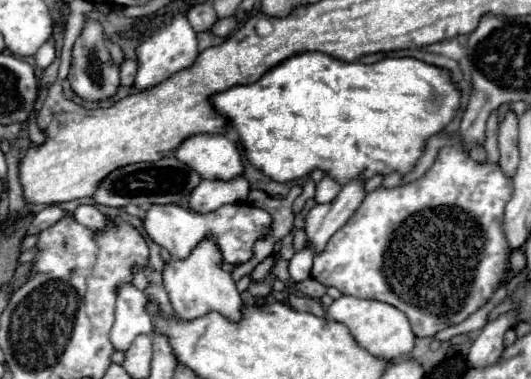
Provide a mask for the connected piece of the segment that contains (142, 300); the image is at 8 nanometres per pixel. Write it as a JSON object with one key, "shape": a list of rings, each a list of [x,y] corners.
{"shape":[[[125,282],[117,290],[115,324],[111,330],[111,342],[115,350],[127,350],[135,336],[151,334],[151,318],[145,310],[147,296],[133,284]]]}

